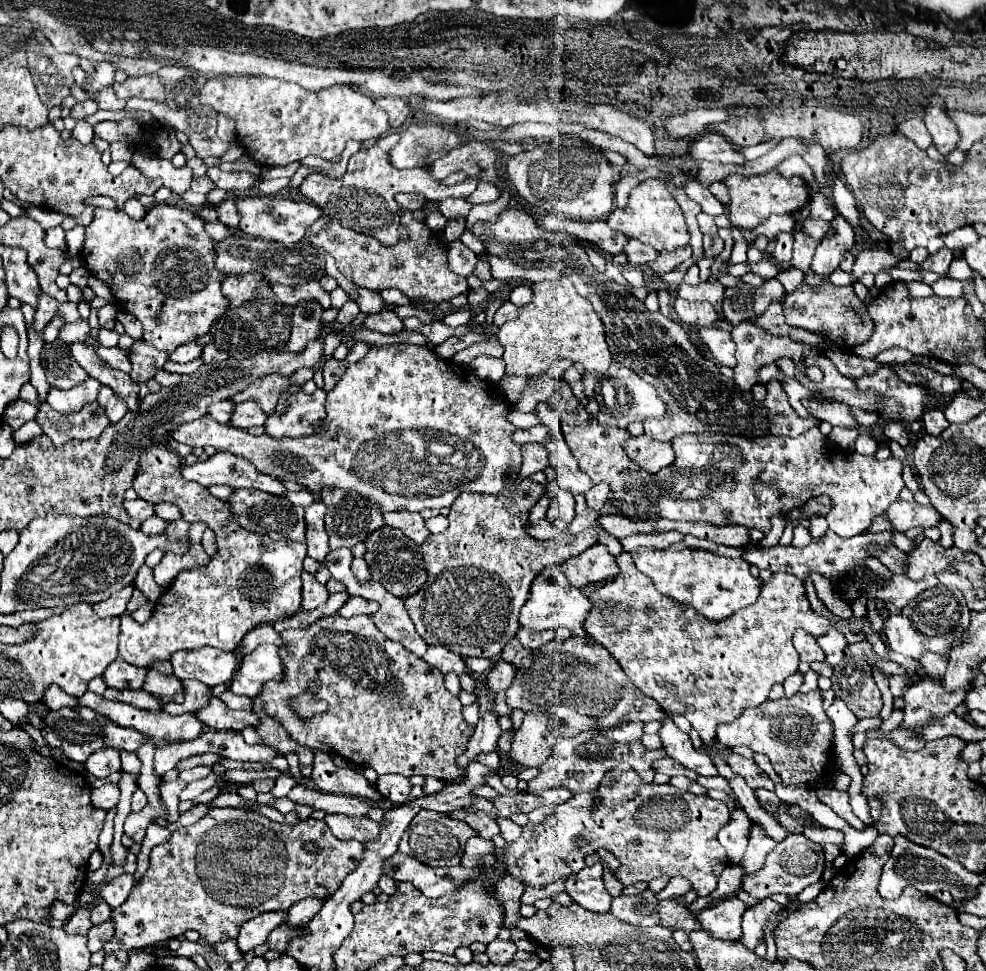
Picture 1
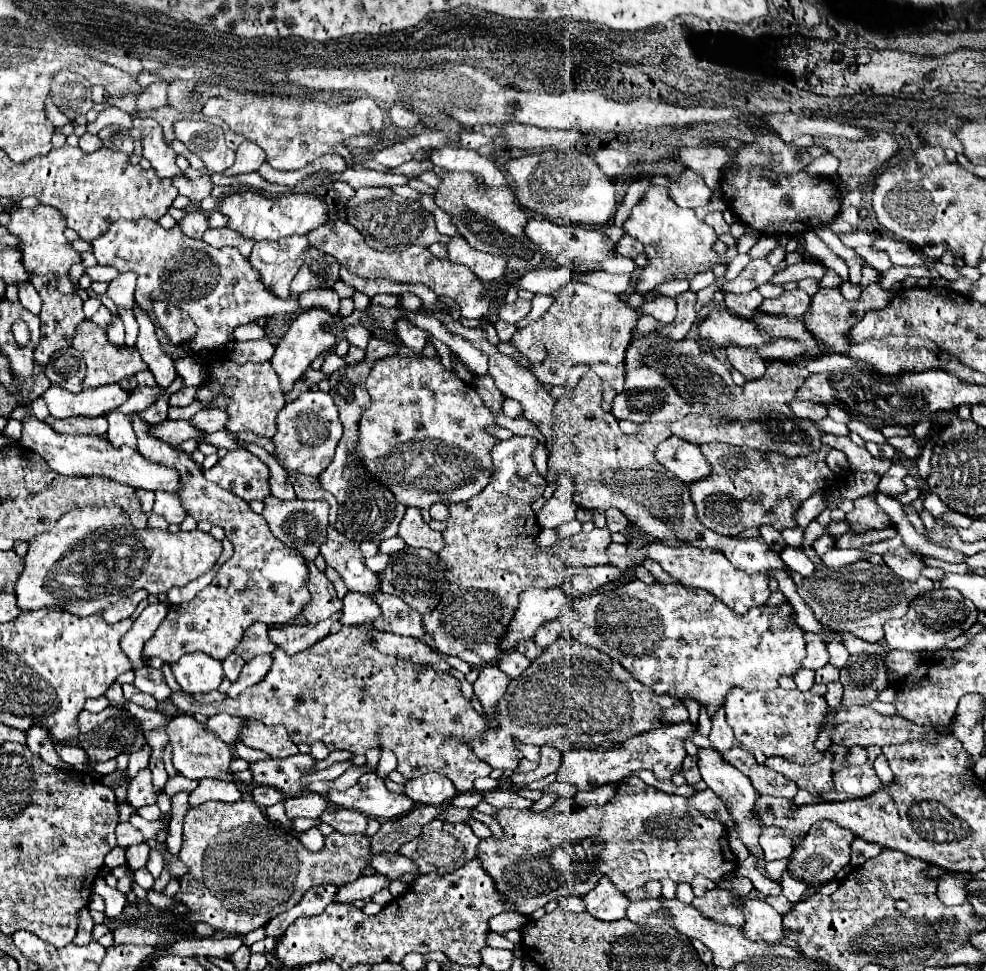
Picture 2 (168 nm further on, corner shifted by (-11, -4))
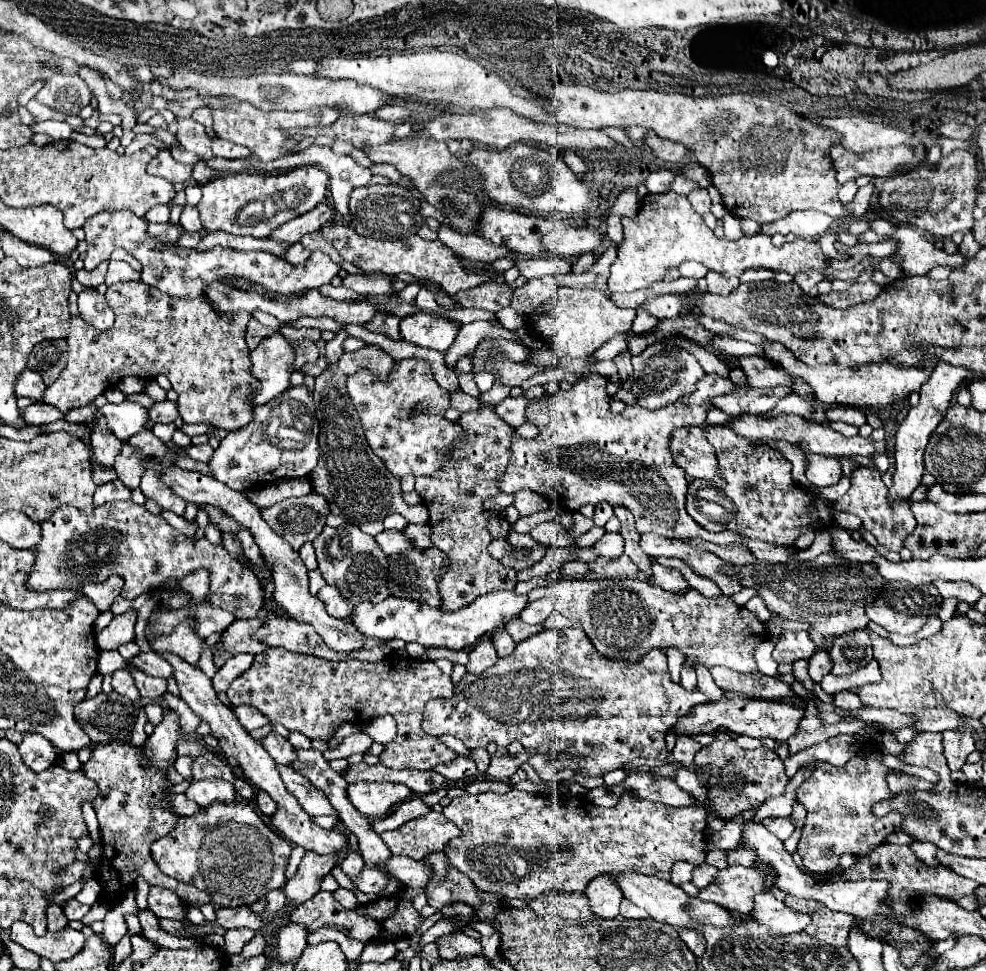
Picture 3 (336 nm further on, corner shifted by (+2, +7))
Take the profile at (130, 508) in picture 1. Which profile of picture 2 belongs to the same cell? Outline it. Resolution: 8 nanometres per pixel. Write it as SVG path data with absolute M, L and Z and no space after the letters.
M156 492L154 512L162 514L168 524L182 524L182 520L188 516L182 508L178 494L168 494L168 492Z

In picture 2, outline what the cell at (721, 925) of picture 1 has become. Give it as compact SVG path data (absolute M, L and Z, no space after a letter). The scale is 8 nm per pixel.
M748 898L742 904L742 912L746 916L744 934L750 940L766 940L770 944L778 944L786 938L786 928L782 924L782 914L778 914L768 902L758 898Z

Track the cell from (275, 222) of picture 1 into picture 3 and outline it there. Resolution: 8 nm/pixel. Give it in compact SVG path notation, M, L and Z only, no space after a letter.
M297 167L281 175L265 175L255 171L231 173L203 185L203 199L197 209L203 229L227 231L233 235L251 235L263 239L275 227L317 207L327 193L327 173L319 167Z

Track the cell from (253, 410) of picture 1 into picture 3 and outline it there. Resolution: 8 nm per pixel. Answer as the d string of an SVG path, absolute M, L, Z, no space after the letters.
M127 281L127 283L111 285L111 287L107 289L107 303L109 303L109 307L115 311L115 325L113 325L111 329L107 329L107 331L97 331L97 329L93 329L93 327L87 325L81 317L71 317L71 321L69 321L71 327L69 327L69 335L67 335L69 361L67 361L67 367L61 371L59 379L57 379L51 387L47 387L45 403L57 407L57 409L63 411L63 413L67 413L67 411L77 409L77 407L81 407L81 405L89 405L97 395L101 395L103 391L107 391L107 387L115 387L115 385L117 385L123 377L127 377L127 375L137 375L137 377L141 377L141 379L153 379L153 377L157 377L157 375L163 373L163 375L169 377L171 387L173 387L173 389L177 391L177 395L179 395L179 411L183 411L181 419L183 419L185 423L201 423L201 421L205 421L205 423L211 423L215 429L241 429L241 427L245 427L247 423L253 421L253 409L255 409L253 397L255 397L257 391L259 391L259 379L255 379L253 373L251 373L249 349L247 349L245 337L243 337L243 331L245 331L245 327L247 327L247 323L249 323L249 319L251 319L249 313L245 313L245 311L241 313L241 311L239 311L239 313L235 313L235 315L217 315L215 309L211 307L209 299L171 299L171 295L159 293L155 287L151 287L151 285L143 283L143 281Z

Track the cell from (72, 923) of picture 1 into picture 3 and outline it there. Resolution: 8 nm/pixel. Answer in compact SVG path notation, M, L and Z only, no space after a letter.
M49 905L47 907L47 929L49 931L61 931L69 925L69 919L65 917L63 913L63 907L61 905Z

